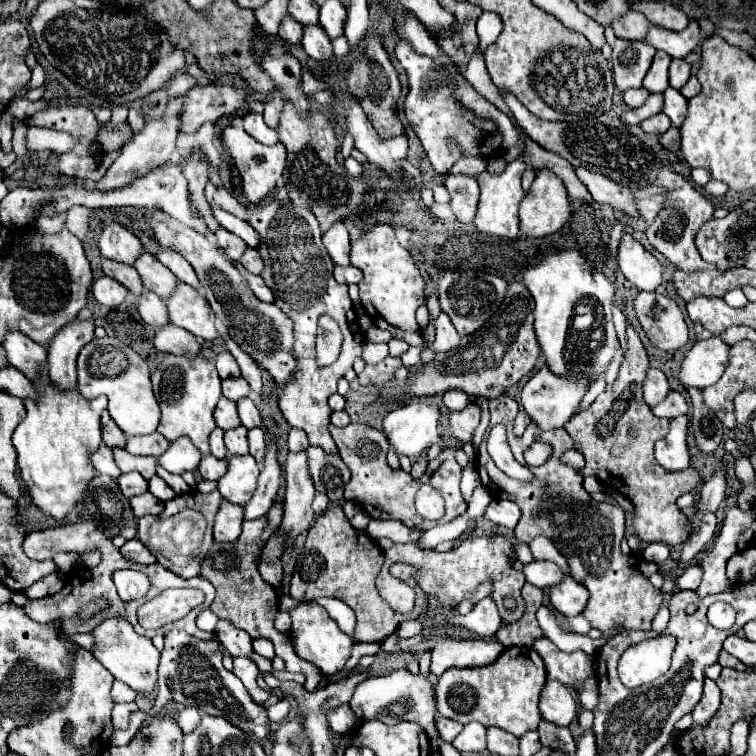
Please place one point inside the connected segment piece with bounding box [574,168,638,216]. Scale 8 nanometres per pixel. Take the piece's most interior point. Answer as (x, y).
(603, 190)

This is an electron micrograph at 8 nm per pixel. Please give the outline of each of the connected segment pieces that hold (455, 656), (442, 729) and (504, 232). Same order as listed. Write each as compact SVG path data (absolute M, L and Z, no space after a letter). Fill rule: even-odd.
M442 628L432 632L430 674L439 678L444 670L451 667L482 667L492 664L504 652L498 640L462 640L450 638ZM466 660L466 662L464 662Z
M438 716L438 732L446 742L452 742L458 736L460 730L462 730L462 724L458 724L454 720L448 720L444 716Z
M514 160L500 174L492 174L488 170L478 174L480 202L478 202L478 212L476 212L476 218L474 218L474 226L480 232L494 234L494 236L500 236L500 238L516 238L518 236L518 204L524 198L520 178L522 178L524 170L526 170L526 164L522 160Z

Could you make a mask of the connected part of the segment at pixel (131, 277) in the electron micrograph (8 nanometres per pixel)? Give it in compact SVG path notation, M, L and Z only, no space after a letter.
M102 258L102 270L104 270L106 276L122 282L136 296L144 290L142 280L138 278L138 272L134 270L134 266L128 266L128 264L122 264L122 262L114 262L110 258Z

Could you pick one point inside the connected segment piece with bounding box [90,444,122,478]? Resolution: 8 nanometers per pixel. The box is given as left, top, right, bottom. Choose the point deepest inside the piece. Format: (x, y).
(102, 460)

